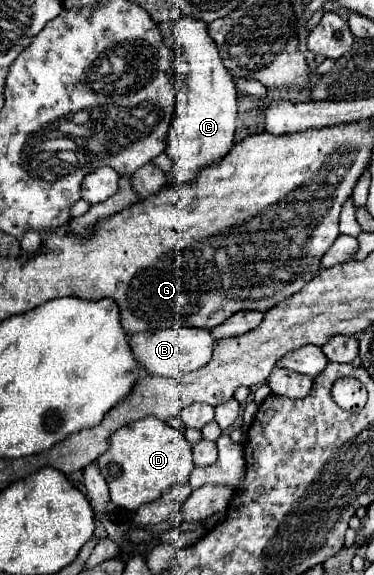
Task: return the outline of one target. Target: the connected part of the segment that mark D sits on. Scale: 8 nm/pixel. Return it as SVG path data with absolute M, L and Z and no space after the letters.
M145 416L129 426L123 426L111 436L109 450L97 460L101 472L109 470L111 464L119 466L119 474L111 476L107 474L105 480L109 484L111 502L119 508L135 512L141 504L157 500L161 494L165 494L169 488L177 484L187 484L189 474L195 468L191 460L191 444L189 440L175 430L173 426L161 422L159 418Z

